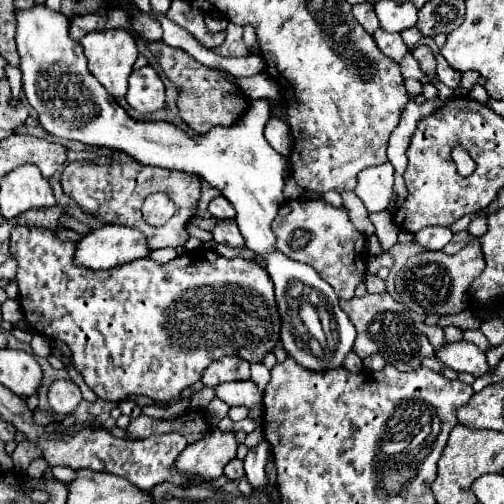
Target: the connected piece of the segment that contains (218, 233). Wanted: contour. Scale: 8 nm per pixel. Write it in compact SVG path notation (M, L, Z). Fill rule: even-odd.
M219 220L215 226L213 226L213 240L219 242L219 244L227 244L227 246L233 246L233 248L243 248L245 242L243 242L243 236L237 228L235 222L225 222L225 220Z

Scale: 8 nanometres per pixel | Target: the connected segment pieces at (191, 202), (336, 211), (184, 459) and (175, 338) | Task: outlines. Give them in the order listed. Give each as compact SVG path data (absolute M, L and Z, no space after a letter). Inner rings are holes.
M114 152L111 158L103 156L93 161L74 161L67 164L61 174L61 186L63 192L71 196L85 212L103 218L103 222L141 230L153 250L167 246L177 248L187 242L187 220L191 218L191 208L197 206L201 192L201 180L197 176L157 166L143 166L123 152ZM153 192L165 192L175 202L175 214L163 228L149 226L141 216L141 204Z
M297 198L289 200L279 208L271 230L275 232L275 250L283 252L287 258L309 264L317 274L327 280L335 294L343 300L353 298L355 286L363 282L365 268L367 268L367 254L365 254L365 236L355 230L347 216L347 208L335 208L325 200L307 200ZM297 230L303 230L307 234L307 242L297 240L293 234Z
M213 430L181 452L177 458L177 470L193 476L195 482L215 480L223 474L223 466L235 458L237 446L233 430Z
M15 226L11 232L11 242L9 242L9 252L17 262L17 286L19 286L19 302L21 302L21 310L25 314L25 320L31 324L31 328L35 332L39 332L41 336L49 338L49 340L61 340L69 346L71 354L73 354L73 362L75 362L75 370L85 378L87 386L103 400L111 400L111 402L121 402L127 396L147 396L151 400L155 400L157 404L169 402L171 398L179 396L181 390L193 386L195 382L201 380L203 370L217 358L223 356L239 356L247 362L263 362L265 354L273 352L273 348L279 342L279 312L277 312L277 304L275 304L275 294L273 294L273 284L271 278L267 276L267 272L255 264L253 260L245 260L245 258L223 258L221 254L217 254L211 248L199 248L197 252L187 252L183 256L177 256L175 260L171 260L169 264L157 264L155 260L135 260L133 264L123 264L111 270L99 270L99 272L91 272L89 268L79 268L73 264L73 242L61 242L55 234L55 230L47 230L47 228L39 228L39 226ZM201 310L201 318L197 320L207 322L209 330L203 332L195 332L195 334L185 334L185 332L175 332L175 326L183 328L185 322L193 320L193 312Z

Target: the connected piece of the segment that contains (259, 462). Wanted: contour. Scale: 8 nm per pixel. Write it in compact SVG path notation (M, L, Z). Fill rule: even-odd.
M261 442L257 448L249 450L245 458L245 476L255 492L265 492L265 488L269 486L269 480L265 474L265 464L267 464L269 454L271 454L269 444Z

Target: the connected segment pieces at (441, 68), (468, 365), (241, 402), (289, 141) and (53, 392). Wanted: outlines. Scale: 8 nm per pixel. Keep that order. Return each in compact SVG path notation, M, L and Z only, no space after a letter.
M437 54L437 76L441 82L445 82L453 90L459 86L459 80L461 80L461 74L455 72L441 54Z
M465 340L447 344L445 348L437 352L437 356L445 366L453 368L455 372L467 372L467 374L473 374L475 378L489 372L485 352L481 352L475 344L465 342Z
M243 380L243 382L225 382L221 386L215 388L217 396L227 402L229 406L245 406L251 408L255 404L261 402L261 392L257 390L257 386L251 380Z
M271 118L267 124L265 124L265 138L269 140L269 144L273 146L275 152L279 152L281 156L289 156L291 154L291 148L293 148L293 138L291 138L291 132L289 132L289 126L279 120L279 118Z
M55 380L55 382L49 386L47 398L49 398L49 406L51 406L57 414L63 414L63 416L75 412L75 408L77 408L79 402L83 400L79 388L77 388L71 380Z

